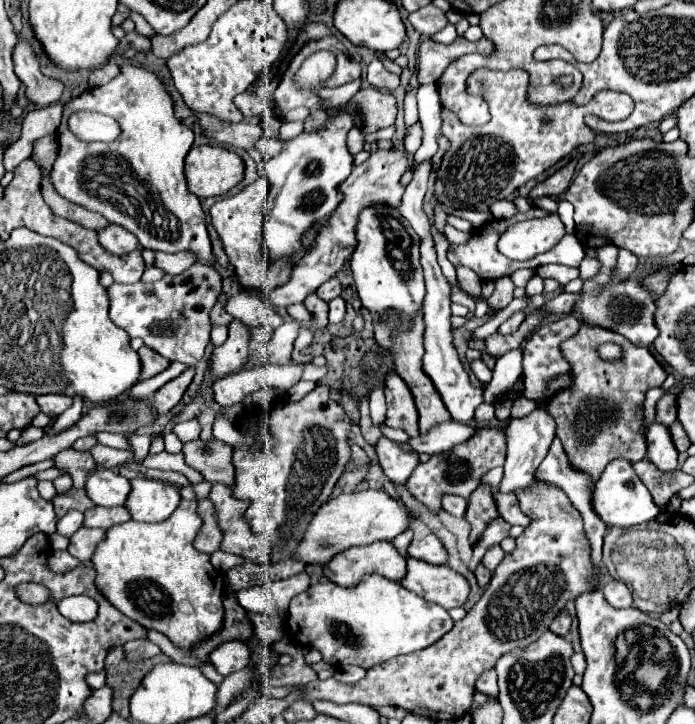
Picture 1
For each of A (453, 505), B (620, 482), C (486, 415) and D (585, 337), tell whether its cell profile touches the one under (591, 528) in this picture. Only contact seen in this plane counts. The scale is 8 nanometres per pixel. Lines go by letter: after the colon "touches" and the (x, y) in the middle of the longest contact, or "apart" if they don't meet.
A: apart
B: touches (594, 508)
C: apart
D: touches (573, 463)

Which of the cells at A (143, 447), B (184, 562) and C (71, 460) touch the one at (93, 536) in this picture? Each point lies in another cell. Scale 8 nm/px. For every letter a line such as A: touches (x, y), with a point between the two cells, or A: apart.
A: apart
B: touches (97, 545)
C: apart

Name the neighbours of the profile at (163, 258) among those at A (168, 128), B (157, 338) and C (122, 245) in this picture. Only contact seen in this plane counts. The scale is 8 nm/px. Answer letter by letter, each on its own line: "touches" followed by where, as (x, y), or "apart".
A: touches (178, 251)
B: touches (181, 271)
C: apart

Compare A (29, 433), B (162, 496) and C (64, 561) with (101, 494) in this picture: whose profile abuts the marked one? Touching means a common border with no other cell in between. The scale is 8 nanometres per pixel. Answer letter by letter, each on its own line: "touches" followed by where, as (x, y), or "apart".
A: apart
B: touches (129, 493)
C: apart

